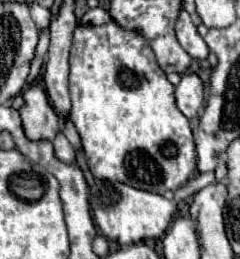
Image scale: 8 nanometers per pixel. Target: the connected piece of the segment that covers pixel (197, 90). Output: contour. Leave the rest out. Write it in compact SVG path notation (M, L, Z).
M184 74L176 86L176 104L186 118L194 118L202 108L204 86L196 74Z

